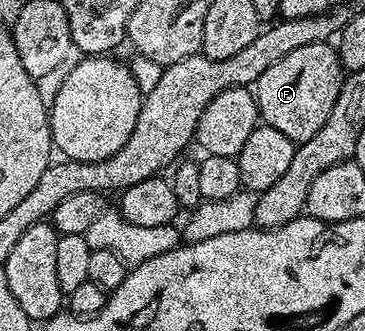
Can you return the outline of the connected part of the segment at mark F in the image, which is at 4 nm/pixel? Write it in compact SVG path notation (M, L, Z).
M331 43L302 46L286 54L286 58L274 62L274 66L270 66L270 70L256 80L254 95L260 120L286 134L293 144L304 144L314 138L314 134L322 130L322 122L330 118L330 110L334 102L338 102L345 79L346 73L340 66L340 53Z

